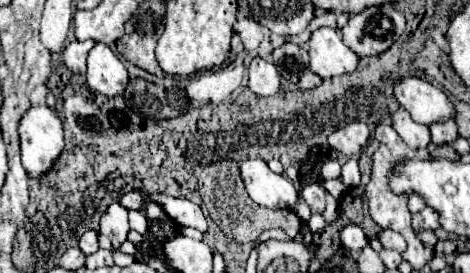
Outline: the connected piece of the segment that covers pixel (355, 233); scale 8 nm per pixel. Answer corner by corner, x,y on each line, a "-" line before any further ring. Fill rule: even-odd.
347,226
341,232
341,242
348,251
360,251
369,243
367,236
363,234
363,230
357,226

